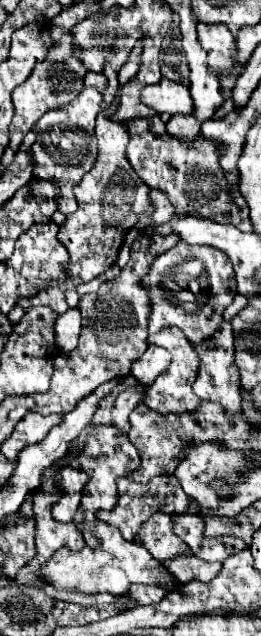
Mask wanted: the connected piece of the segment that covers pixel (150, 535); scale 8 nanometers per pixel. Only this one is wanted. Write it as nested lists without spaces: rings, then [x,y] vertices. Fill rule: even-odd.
[[[157,512],[153,518],[149,518],[139,530],[137,538],[151,552],[151,556],[161,562],[177,556],[193,556],[191,550],[187,550],[187,544],[173,532],[173,516],[163,512]]]

